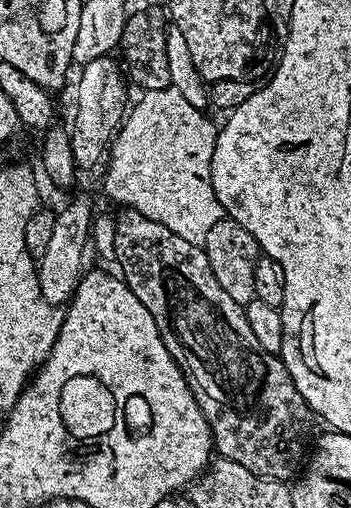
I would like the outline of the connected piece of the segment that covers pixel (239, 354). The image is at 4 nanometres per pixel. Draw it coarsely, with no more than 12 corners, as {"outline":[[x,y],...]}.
{"outline":[[112,238],[215,453],[295,479],[314,415],[203,246]]}

